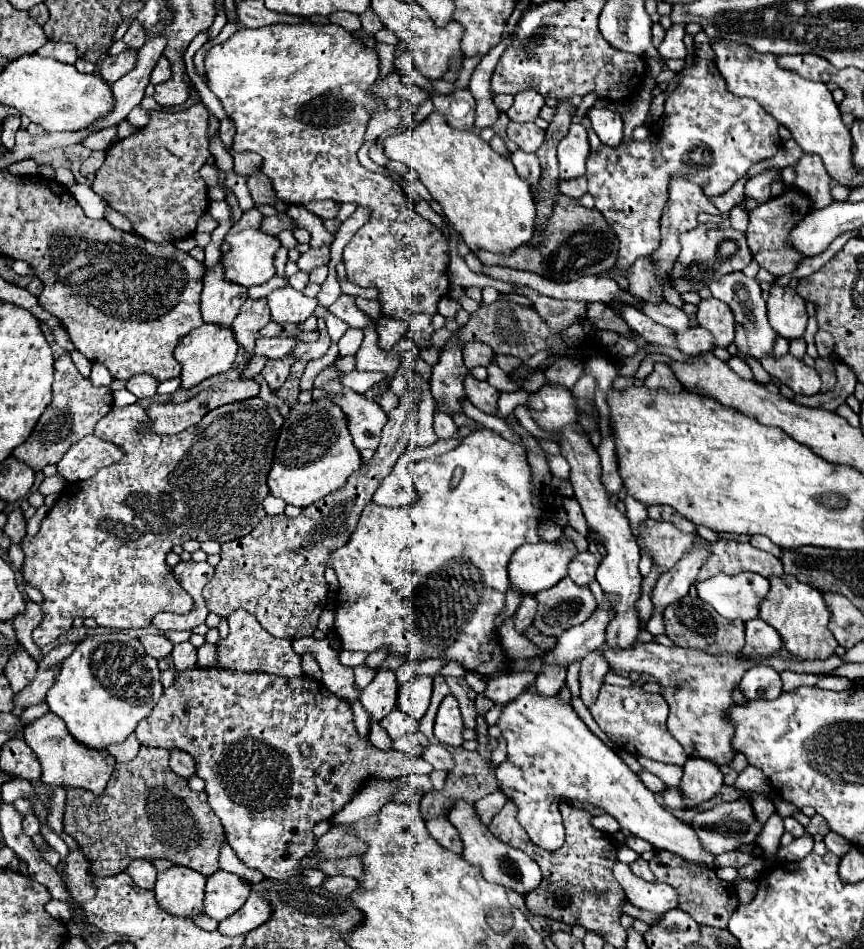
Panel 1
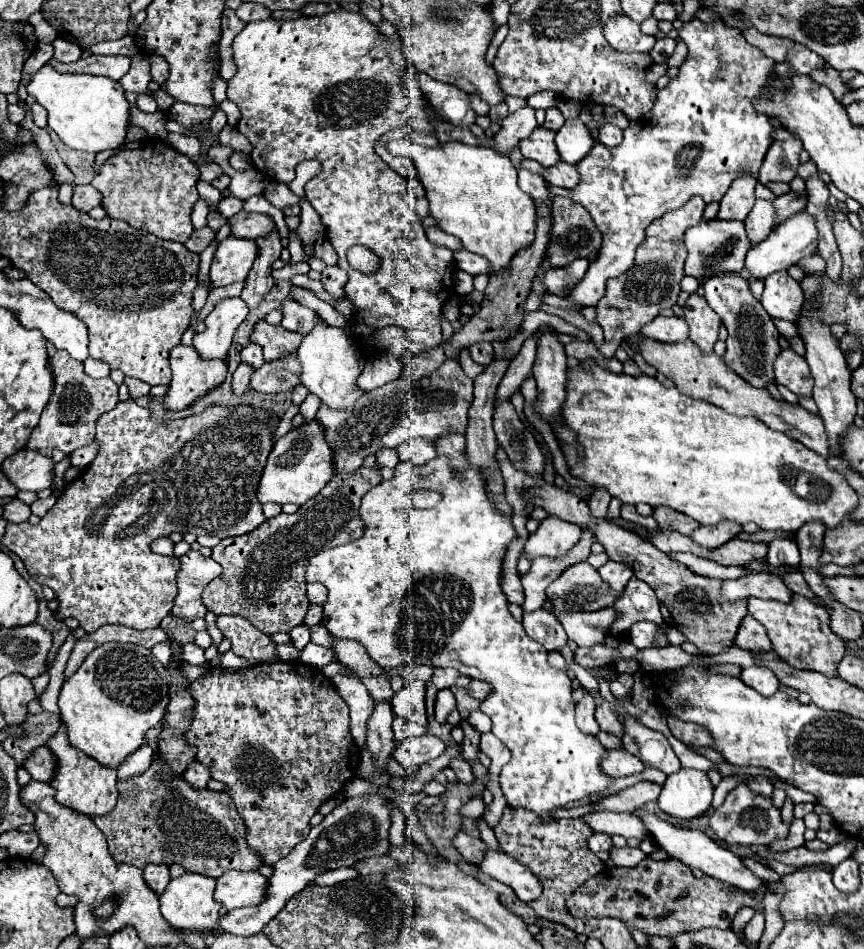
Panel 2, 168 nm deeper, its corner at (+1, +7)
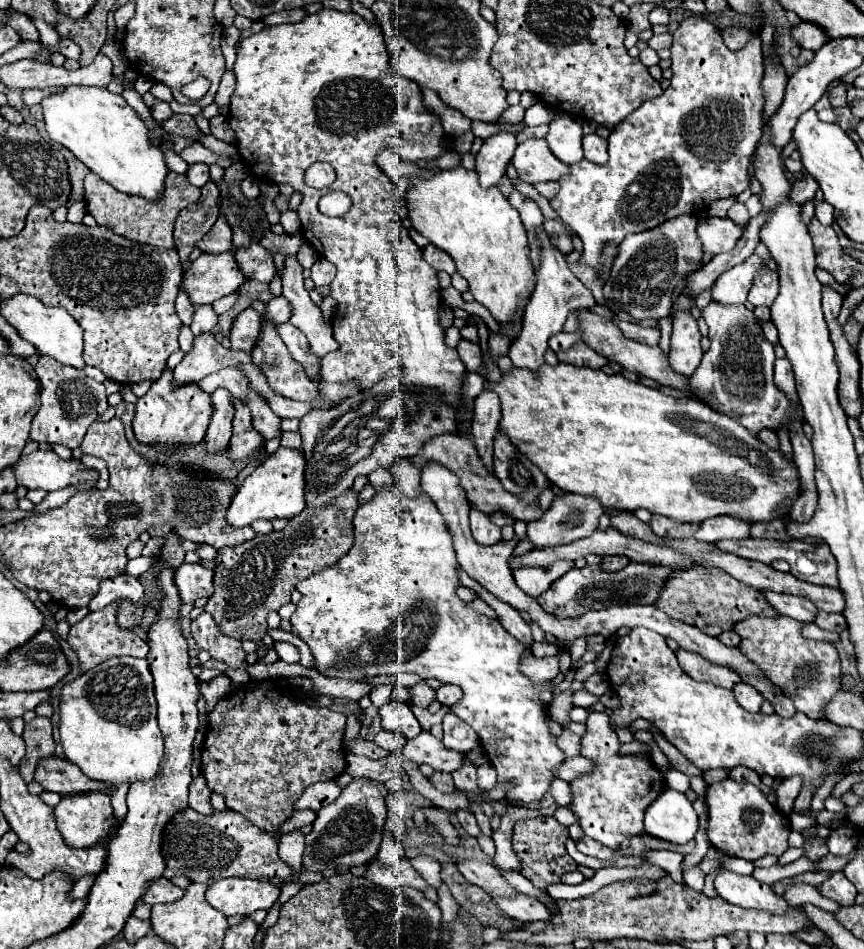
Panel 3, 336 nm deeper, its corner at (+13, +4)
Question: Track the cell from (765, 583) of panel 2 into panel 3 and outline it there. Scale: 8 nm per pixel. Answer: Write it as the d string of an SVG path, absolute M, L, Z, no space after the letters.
M764 591L762 595L766 599L766 603L776 609L782 615L788 615L792 619L800 619L804 623L812 623L814 615L816 615L816 605L810 603L804 597L796 597L796 595L786 595L786 593L776 593L776 591Z

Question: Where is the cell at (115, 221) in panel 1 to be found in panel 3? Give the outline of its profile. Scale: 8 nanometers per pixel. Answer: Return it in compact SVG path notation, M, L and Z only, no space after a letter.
M70 201L66 219L68 219L70 223L80 223L84 215L86 215L86 203L84 203L84 201Z

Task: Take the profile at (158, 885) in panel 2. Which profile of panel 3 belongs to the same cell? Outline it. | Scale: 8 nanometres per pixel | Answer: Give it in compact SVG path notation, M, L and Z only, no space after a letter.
M160 877L160 879L154 879L148 887L146 887L146 893L142 895L142 901L148 903L148 905L156 905L156 903L172 903L176 899L180 899L182 895L182 889L172 885L168 879Z

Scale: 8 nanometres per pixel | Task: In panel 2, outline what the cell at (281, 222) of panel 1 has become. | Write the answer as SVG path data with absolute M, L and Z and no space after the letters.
M240 210L238 214L234 214L228 222L230 222L230 236L236 236L236 238L254 240L274 230L274 220L270 216L246 212L246 210Z

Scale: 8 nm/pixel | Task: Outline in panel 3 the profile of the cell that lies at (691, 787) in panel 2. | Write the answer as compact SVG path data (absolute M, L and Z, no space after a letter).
M666 787L646 809L644 829L672 843L688 843L698 831L698 815L686 793Z

